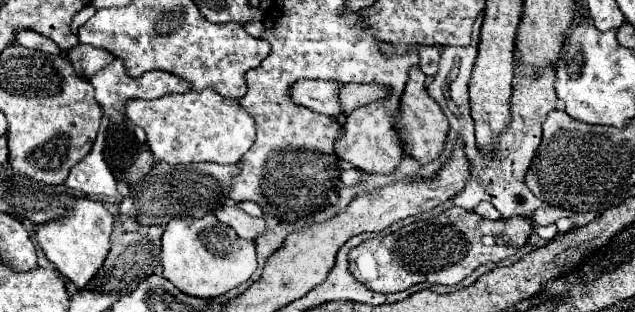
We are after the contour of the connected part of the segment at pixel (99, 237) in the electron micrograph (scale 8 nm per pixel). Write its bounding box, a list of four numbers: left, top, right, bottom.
[34,199,114,289]

